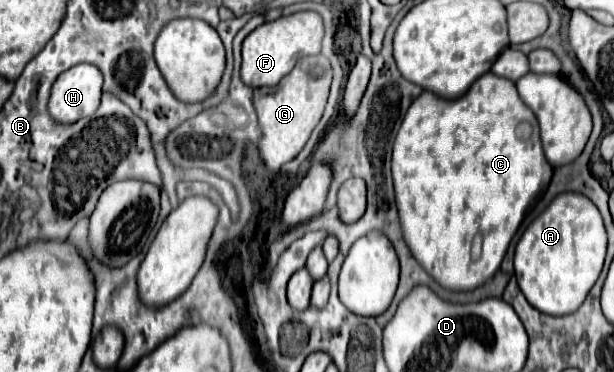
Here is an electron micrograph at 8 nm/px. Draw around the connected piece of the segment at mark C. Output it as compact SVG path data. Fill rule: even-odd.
M487 72L457 100L445 100L431 92L423 92L413 100L393 144L391 172L403 238L413 258L417 258L425 272L443 288L475 290L499 270L507 246L523 220L525 208L547 188L553 168L545 160L537 120L521 102L515 84ZM521 122L533 126L531 140L521 140L517 136L517 126Z

